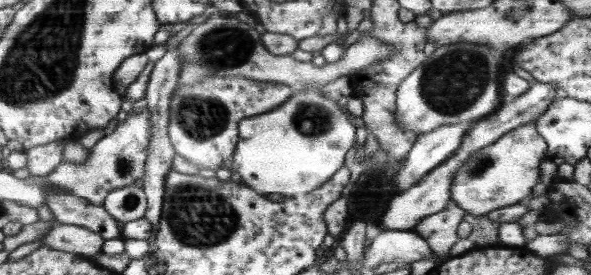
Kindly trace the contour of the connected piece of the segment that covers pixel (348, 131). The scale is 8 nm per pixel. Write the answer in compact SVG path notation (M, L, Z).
M313 87L297 92L277 109L258 114L259 118L249 117L243 126L239 126L239 130L243 130L243 142L239 142L239 154L235 154L230 169L241 176L241 182L258 190L259 194L275 193L297 199L321 188L342 168L347 150L355 144L355 126L349 122L349 116L337 108L335 101L323 97L321 89Z

